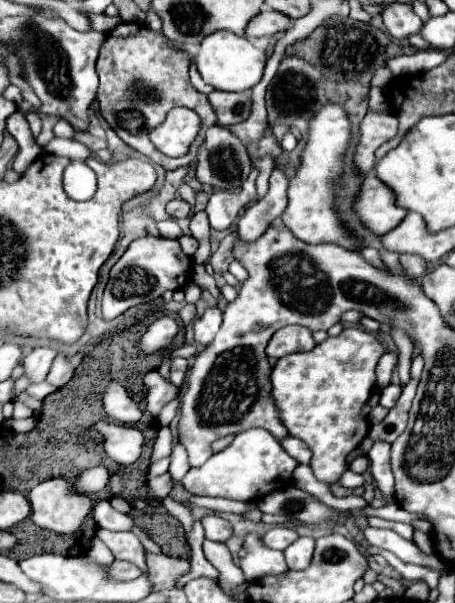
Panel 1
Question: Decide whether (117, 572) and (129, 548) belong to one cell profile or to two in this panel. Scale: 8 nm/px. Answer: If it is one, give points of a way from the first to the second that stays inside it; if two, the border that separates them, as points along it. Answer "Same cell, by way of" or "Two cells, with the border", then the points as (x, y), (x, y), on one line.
Two cells, with the border (115, 560), (123, 560), (126, 562), (134, 563), (138, 568), (142, 569), (143, 573)

